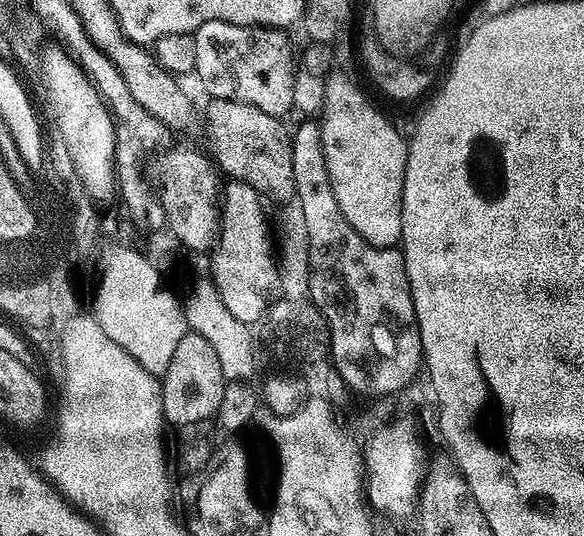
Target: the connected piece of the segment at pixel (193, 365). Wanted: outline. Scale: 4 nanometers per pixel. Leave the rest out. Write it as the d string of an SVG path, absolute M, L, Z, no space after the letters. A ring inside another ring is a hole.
M185 333L160 379L164 421L170 427L173 425L173 428L194 424L195 421L210 421L216 415L219 400L223 400L226 381L223 368L219 368L219 356L215 356L215 348L211 348L203 336Z

